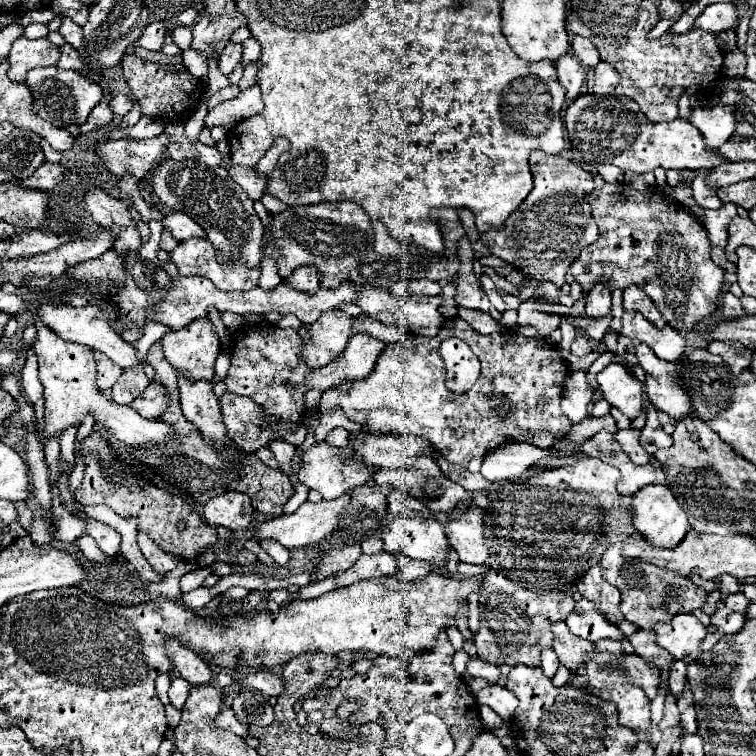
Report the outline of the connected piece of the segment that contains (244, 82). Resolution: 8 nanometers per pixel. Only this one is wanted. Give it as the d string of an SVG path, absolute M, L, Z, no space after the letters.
M255 60L255 62L251 62L247 68L245 68L245 72L243 72L243 78L241 78L241 82L239 82L239 88L241 90L245 90L245 88L249 88L251 84L255 84L255 80L257 80L257 72L259 72L259 60Z

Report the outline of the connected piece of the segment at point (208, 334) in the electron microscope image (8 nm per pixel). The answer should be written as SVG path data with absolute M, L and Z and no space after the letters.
M197 318L191 324L183 326L181 330L165 334L161 338L161 346L163 346L165 360L169 360L171 366L175 368L175 372L185 376L189 382L199 382L199 380L209 382L213 378L215 360L219 356L219 338L217 338L209 318Z

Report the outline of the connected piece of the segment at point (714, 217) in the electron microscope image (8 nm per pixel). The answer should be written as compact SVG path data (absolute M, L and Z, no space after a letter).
M723 204L717 210L707 210L705 212L705 230L709 234L711 244L723 246L727 244L727 226L729 222L737 216L737 206L735 204Z

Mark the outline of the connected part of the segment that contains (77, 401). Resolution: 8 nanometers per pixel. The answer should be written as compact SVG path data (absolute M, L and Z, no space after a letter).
M33 316L33 324L37 328L37 340L35 340L35 354L39 360L39 380L45 388L45 430L43 436L55 436L61 434L67 426L79 424L87 414L95 418L99 426L103 426L109 434L113 434L117 440L133 446L160 446L167 444L173 438L171 424L165 424L163 420L147 420L139 416L137 410L131 406L119 406L107 400L103 394L97 392L95 384L95 360L93 350L87 346L77 346L73 342L67 342L59 338L49 326L41 322L39 316Z

